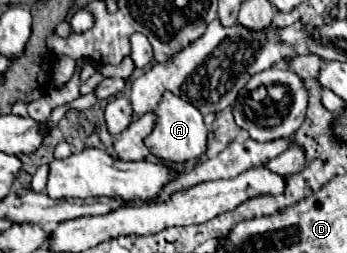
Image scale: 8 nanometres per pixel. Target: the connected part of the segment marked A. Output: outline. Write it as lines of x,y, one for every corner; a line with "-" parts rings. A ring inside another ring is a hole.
165,92
163,98
159,100
159,104
151,110
155,114
155,128
151,130
151,134
145,138
145,146
149,148
151,154
155,154
157,158
165,160
165,162
187,162
191,158
197,158
205,152
205,144
207,144
207,126
203,122
201,112
185,102
179,100
179,96
175,96
173,92

